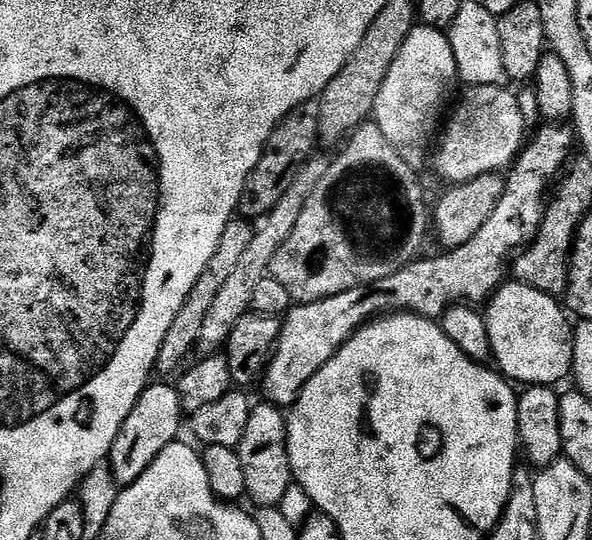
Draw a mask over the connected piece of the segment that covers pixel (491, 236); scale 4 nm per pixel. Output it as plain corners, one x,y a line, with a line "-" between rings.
544,124
540,128
533,138
531,135
527,139
520,157
507,171
504,195
498,200
490,220
468,243
442,252
446,254
440,254
437,258
413,260
410,265
394,272
394,276
386,276
386,280
376,282
373,286
350,288
350,292
342,292
333,298
293,305
283,315
276,351
272,353
268,369
264,371
263,397
273,406
291,408
302,388
306,388
310,376
314,376
314,372
318,372
326,360
334,357
342,344
356,335
356,331
377,316
389,312
407,312
440,320
457,303
480,304
490,299
505,281
510,259
538,232
544,219
546,195
574,154
574,130
571,125

